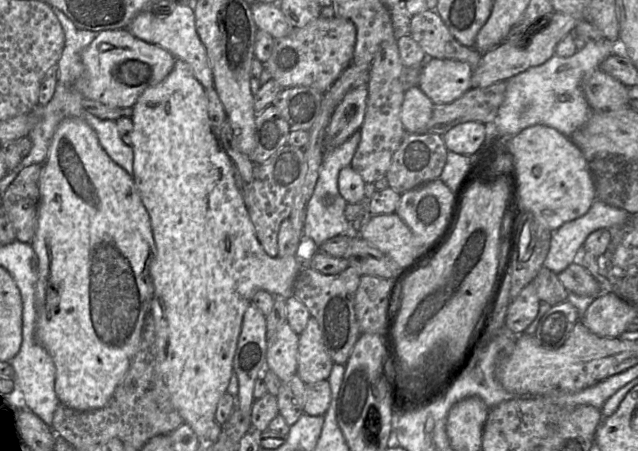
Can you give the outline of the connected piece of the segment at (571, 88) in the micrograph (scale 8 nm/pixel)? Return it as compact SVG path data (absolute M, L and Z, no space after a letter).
M603 39L586 43L585 47L571 57L554 55L542 65L531 67L508 80L505 98L495 119L485 124L487 138L485 147L495 146L534 125L546 125L565 135L571 135L588 120L592 110L582 91L582 80L587 74L599 69L600 64L610 55L618 52L617 42Z

